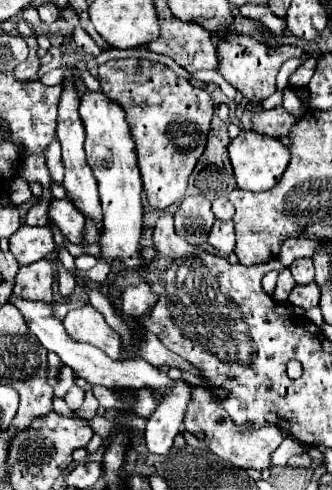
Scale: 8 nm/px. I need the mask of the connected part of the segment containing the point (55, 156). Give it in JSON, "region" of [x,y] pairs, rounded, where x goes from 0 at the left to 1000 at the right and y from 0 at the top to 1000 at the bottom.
{"region":[[[163,286],[151,298],[145,298],[145,310],[133,310],[139,318],[139,339],[145,339],[145,351],[151,351],[151,363],[163,376],[187,376],[187,363],[193,363],[193,335],[187,335],[187,314],[181,314],[181,290]]]}

